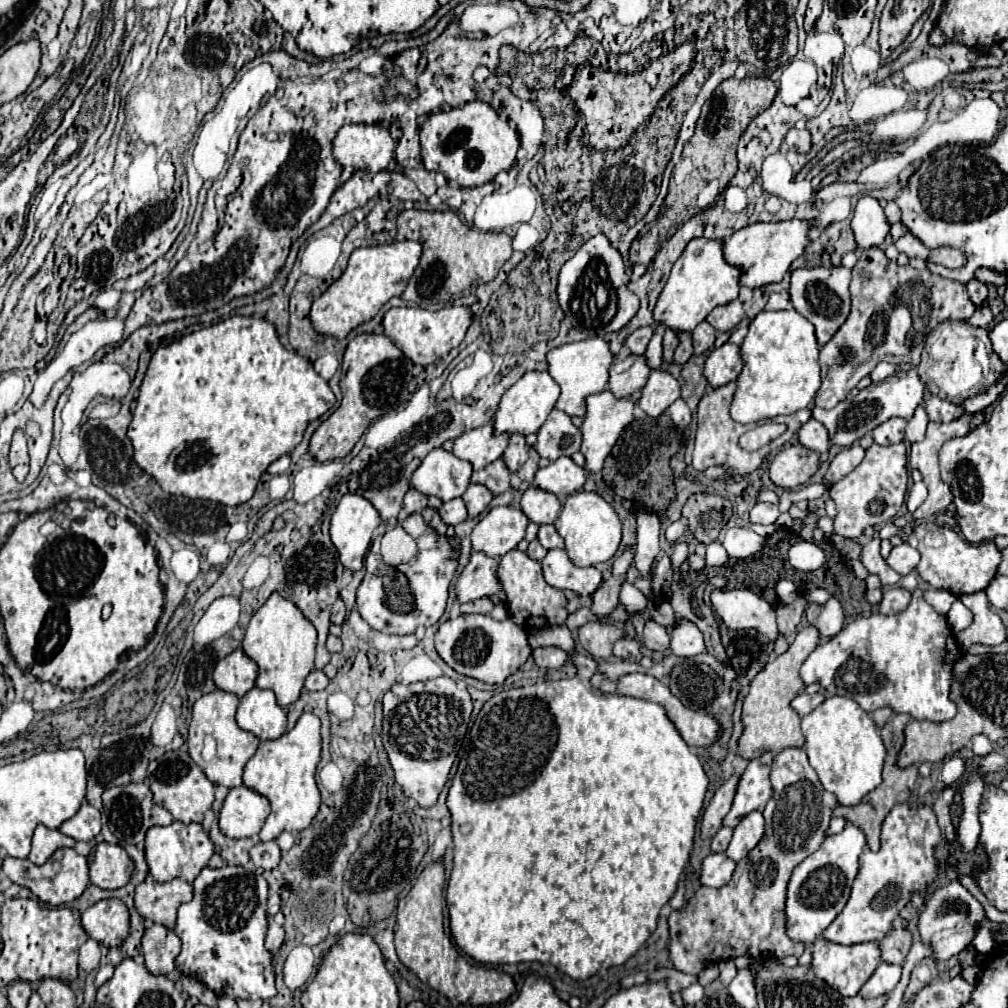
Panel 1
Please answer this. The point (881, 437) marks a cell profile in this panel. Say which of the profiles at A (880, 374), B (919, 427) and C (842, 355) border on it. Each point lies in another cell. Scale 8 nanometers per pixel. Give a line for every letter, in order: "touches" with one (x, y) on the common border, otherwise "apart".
A: apart
B: touches (904, 431)
C: apart

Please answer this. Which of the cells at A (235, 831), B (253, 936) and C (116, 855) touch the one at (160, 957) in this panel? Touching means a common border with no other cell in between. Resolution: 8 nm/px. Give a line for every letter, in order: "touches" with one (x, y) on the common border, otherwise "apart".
A: apart
B: touches (180, 948)
C: apart

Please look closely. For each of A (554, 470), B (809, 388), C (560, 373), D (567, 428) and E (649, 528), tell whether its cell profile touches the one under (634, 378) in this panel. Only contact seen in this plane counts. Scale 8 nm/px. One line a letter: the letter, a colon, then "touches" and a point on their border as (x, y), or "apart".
A: apart
B: apart
C: touches (608, 374)
D: apart
E: apart

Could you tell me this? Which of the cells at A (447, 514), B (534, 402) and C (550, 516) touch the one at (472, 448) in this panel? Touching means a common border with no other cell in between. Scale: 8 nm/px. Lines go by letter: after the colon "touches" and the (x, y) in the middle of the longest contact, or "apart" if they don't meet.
A: apart
B: touches (497, 434)
C: apart

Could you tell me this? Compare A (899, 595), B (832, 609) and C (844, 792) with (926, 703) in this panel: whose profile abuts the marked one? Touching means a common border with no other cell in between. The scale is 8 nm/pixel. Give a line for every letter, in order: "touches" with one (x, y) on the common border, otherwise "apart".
A: touches (898, 612)
B: touches (837, 633)
C: touches (853, 700)

